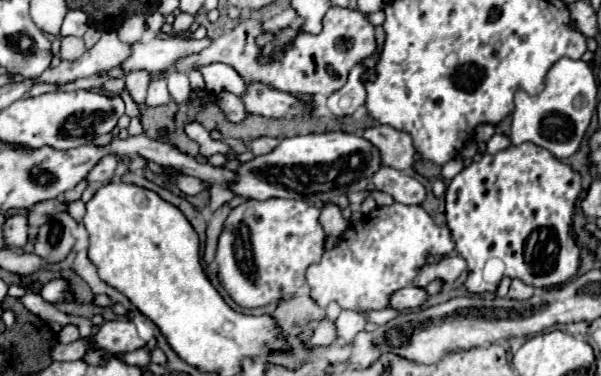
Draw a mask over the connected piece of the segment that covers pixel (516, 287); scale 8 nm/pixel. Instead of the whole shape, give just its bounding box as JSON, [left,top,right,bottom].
[508,279,534,301]

